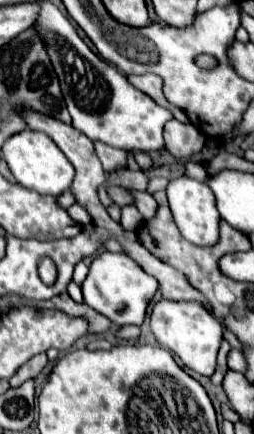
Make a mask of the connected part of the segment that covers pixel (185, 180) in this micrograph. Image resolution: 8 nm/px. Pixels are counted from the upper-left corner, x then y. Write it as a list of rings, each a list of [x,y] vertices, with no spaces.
[[[181,175],[169,181],[167,197],[169,197],[169,207],[173,211],[173,219],[181,235],[195,245],[215,245],[215,241],[219,239],[219,211],[215,207],[215,195],[207,187],[207,183]]]

